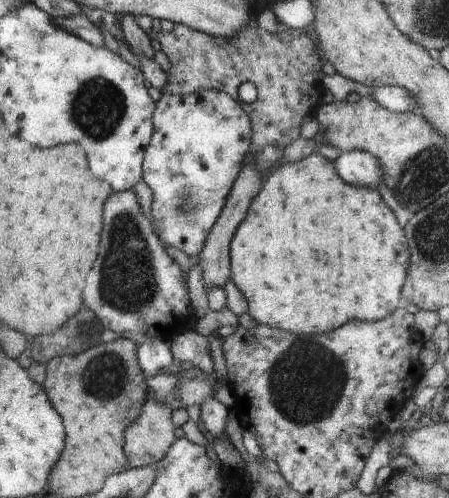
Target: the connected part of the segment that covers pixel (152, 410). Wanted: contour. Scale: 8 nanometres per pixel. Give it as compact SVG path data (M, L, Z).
M149 390L143 406L139 408L139 415L124 432L123 450L129 468L155 465L156 462L159 462L167 454L169 447L176 439L175 429L176 426L172 421L172 410L165 407L164 403L161 403Z

